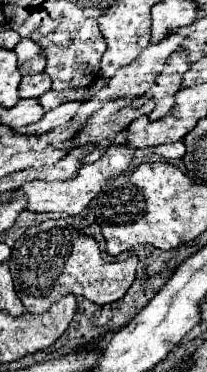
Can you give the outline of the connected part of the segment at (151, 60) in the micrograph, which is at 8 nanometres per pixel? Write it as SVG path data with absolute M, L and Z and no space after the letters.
M180 33L170 35L168 39L146 47L136 61L116 71L116 75L110 79L110 83L94 97L94 99L136 99L146 93L146 89L154 83L156 75L162 71L164 59L172 51L176 51L182 45L184 37Z

